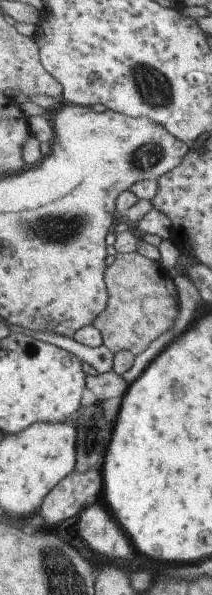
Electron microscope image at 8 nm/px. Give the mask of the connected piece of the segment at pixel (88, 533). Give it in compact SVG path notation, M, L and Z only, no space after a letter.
M103 500L85 508L79 516L78 534L88 546L108 558L129 561L134 556L132 540L124 534Z

